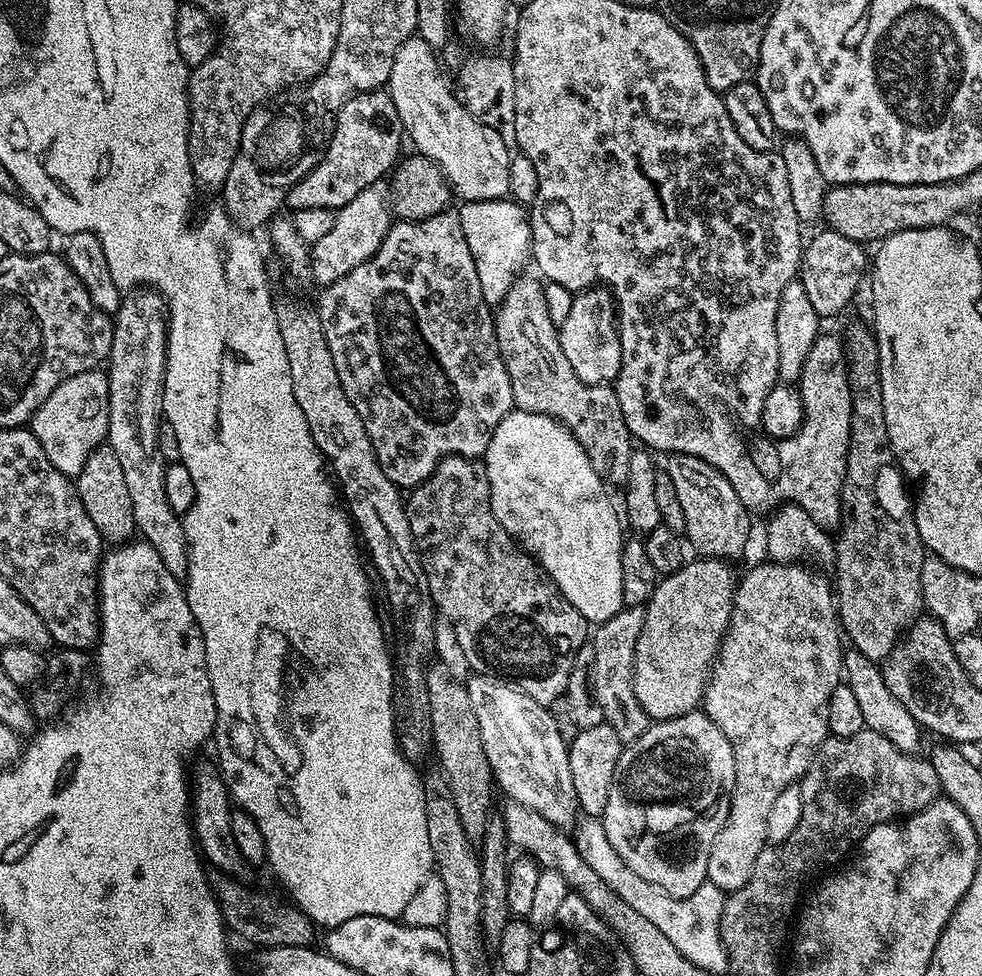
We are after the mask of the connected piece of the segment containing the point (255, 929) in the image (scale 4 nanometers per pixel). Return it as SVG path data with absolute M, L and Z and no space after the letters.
M220 878L220 881L215 881L214 891L229 933L237 932L242 939L249 940L252 944L260 944L261 949L282 946L307 948L313 943L314 925L307 914L300 911L295 904L291 902L283 904L280 900L271 900L266 893L255 892L236 878Z

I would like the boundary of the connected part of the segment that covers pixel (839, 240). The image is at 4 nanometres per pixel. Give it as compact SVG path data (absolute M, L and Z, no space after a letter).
M823 230L812 241L803 245L800 253L800 271L798 279L806 289L814 310L821 318L836 316L856 296L860 288L860 279L865 279L870 260L864 257L865 245L858 240L846 238L831 230Z

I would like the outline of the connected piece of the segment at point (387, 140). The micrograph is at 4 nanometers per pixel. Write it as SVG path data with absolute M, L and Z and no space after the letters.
M377 90L372 92L358 93L351 100L341 106L335 113L334 123L330 128L330 139L327 141L328 149L305 171L294 187L288 189L286 193L286 204L295 211L311 210L315 207L331 208L338 210L350 202L350 198L355 198L357 194L362 194L374 183L383 181L395 169L401 159L400 140L402 141L402 129L398 116L398 111L394 108L394 102L388 96L387 91Z

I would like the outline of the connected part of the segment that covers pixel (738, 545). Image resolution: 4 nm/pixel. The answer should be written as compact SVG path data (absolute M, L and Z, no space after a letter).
M673 452L665 460L668 461L662 464L662 471L670 478L670 482L674 482L682 514L686 514L683 535L687 543L691 547L693 544L701 557L713 560L728 560L732 556L742 555L748 544L748 531L752 528L753 517L738 494L734 494L734 486L730 486L726 477L702 458Z

